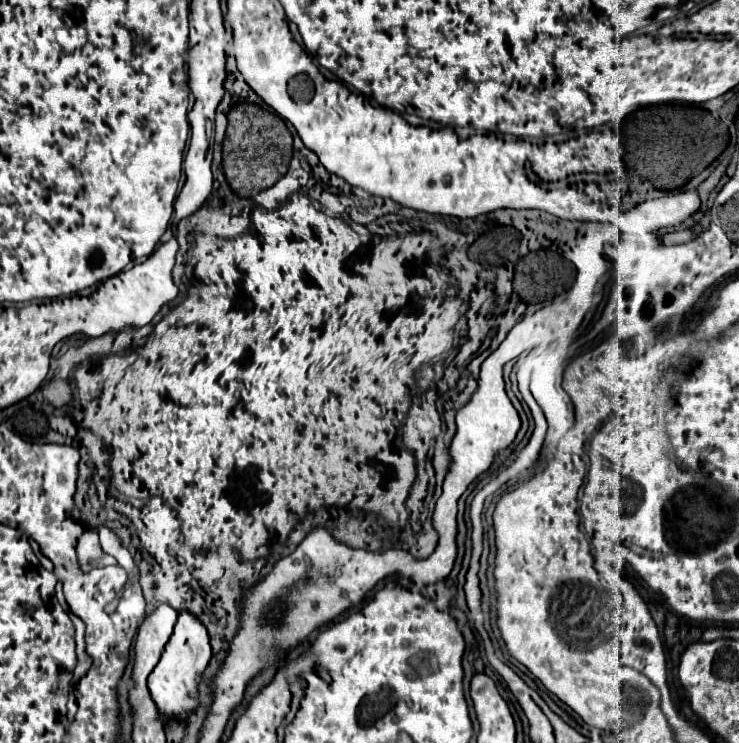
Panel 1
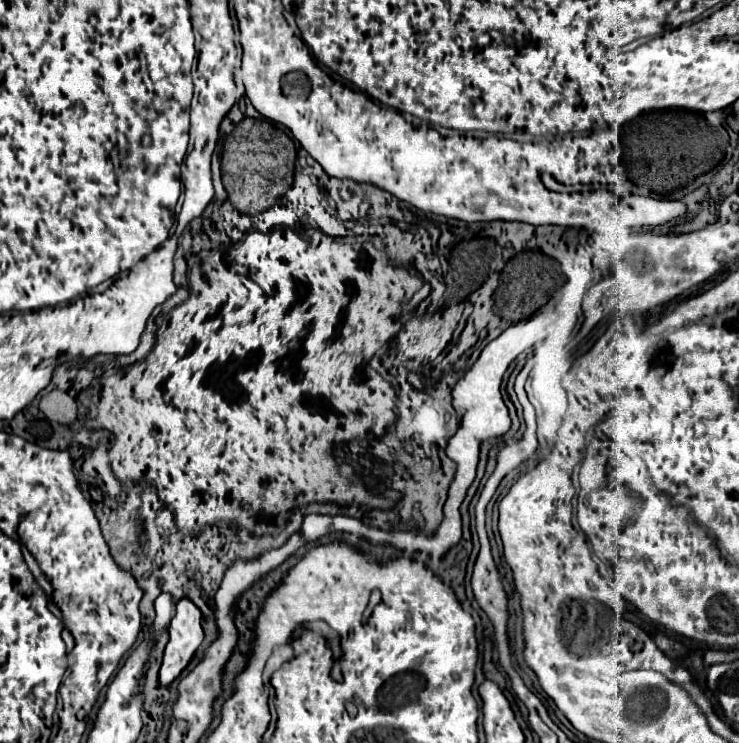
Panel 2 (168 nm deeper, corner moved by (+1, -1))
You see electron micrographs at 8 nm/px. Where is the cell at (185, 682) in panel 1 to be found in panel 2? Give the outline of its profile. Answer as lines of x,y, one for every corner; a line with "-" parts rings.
185,597
175,605
175,615
169,623
169,635
171,639
165,647
163,665
159,671
161,685
169,685
179,677
203,641
201,611
191,599

